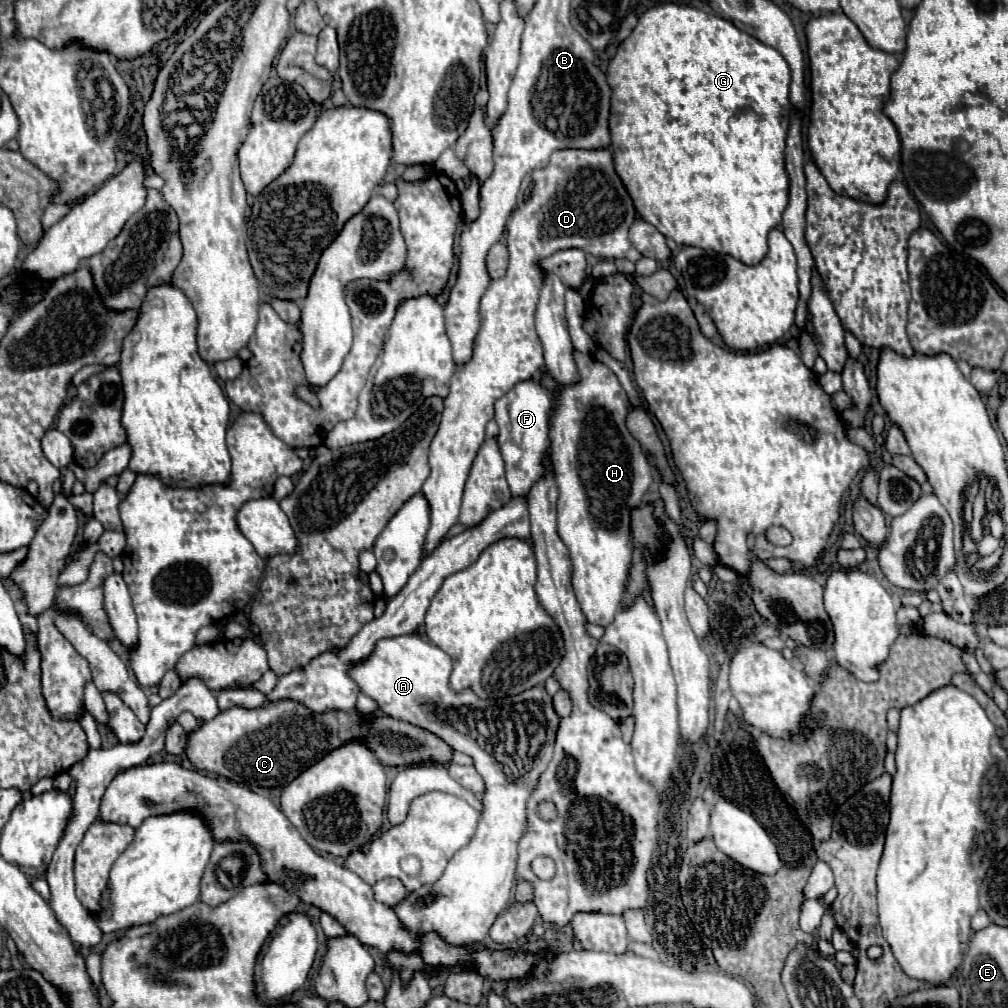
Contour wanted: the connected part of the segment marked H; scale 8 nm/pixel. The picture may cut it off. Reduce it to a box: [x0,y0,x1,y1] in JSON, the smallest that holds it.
[551,352,653,626]

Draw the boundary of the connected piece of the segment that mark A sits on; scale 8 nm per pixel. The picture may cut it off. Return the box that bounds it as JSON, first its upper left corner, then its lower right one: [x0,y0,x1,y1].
[351,634,561,946]

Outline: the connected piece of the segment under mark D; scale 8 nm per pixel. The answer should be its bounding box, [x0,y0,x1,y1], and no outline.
[423,148,641,554]

